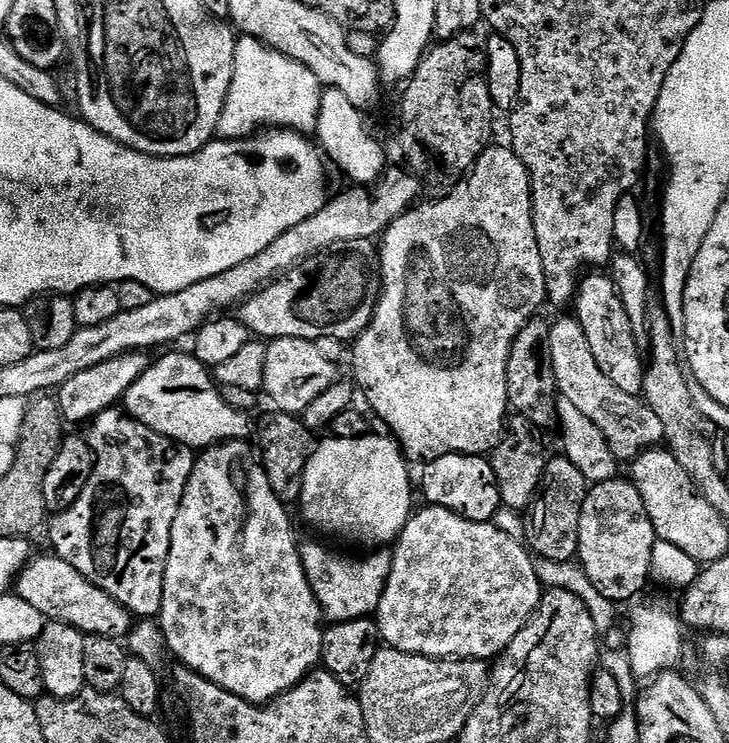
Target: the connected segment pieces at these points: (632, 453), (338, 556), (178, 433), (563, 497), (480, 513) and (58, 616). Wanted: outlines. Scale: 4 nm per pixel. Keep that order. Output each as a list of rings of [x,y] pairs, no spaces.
[[[569,318],[551,325],[550,362],[554,362],[557,393],[566,402],[574,402],[574,406],[578,406],[578,410],[582,410],[582,414],[586,414],[586,418],[602,430],[602,438],[606,438],[617,461],[632,462],[648,449],[665,443],[662,418],[658,418],[658,414],[654,414],[654,410],[650,410],[640,396],[618,390],[618,386],[602,374],[598,362],[594,362],[594,354],[590,354],[590,341],[579,320]]]
[[[316,540],[310,541],[309,544],[306,544],[306,542],[300,544],[300,557],[302,558],[302,566],[306,570],[306,578],[310,582],[310,590],[314,590],[314,598],[318,602],[320,611],[324,614],[325,621],[331,622],[332,624],[340,624],[346,623],[348,620],[362,620],[371,617],[373,613],[375,613],[376,609],[379,608],[380,603],[382,602],[382,598],[384,597],[384,591],[388,585],[388,579],[392,573],[393,553],[388,550],[376,550],[371,554],[364,555],[368,556],[362,557],[361,560],[359,560],[359,558],[356,556],[343,556],[343,554],[340,552],[331,552],[331,550],[328,549],[326,545],[319,544],[319,542]]]
[[[176,350],[165,351],[163,353],[165,356],[161,360],[153,359],[142,374],[142,378],[138,378],[138,382],[134,382],[130,390],[126,390],[122,404],[128,415],[142,426],[150,426],[150,430],[170,438],[175,444],[185,444],[187,448],[193,450],[214,448],[230,440],[243,441],[244,435],[252,428],[251,422],[248,421],[251,420],[249,413],[234,410],[234,406],[226,406],[213,373],[205,368],[202,362],[198,362],[195,356],[187,351],[184,351],[185,353],[172,351]]]
[[[557,454],[544,465],[544,480],[540,483],[539,493],[531,509],[532,544],[530,548],[541,560],[568,562],[579,553],[578,530],[582,522],[582,506],[589,490],[588,479],[570,462],[568,457]]]
[[[446,454],[437,460],[427,461],[423,465],[424,477],[418,480],[418,488],[424,491],[424,496],[433,508],[445,508],[454,514],[458,514],[467,520],[473,520],[479,524],[487,524],[495,521],[496,511],[501,511],[500,491],[498,490],[498,478],[492,469],[491,459],[484,456],[471,456],[470,454]]]
[[[55,554],[47,555],[40,556],[37,560],[36,557],[29,559],[28,565],[20,571],[16,578],[15,595],[30,602],[30,606],[34,606],[34,610],[38,610],[38,614],[42,614],[45,621],[69,624],[84,633],[85,636],[105,636],[111,640],[123,641],[134,627],[134,617],[128,608],[118,603],[110,594],[106,594],[106,590],[94,586],[94,582],[90,582],[85,576],[78,574],[78,570],[74,570],[74,566],[70,566],[70,562],[60,559]]]

